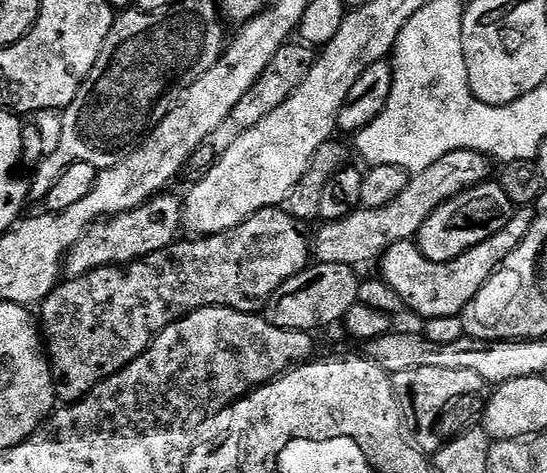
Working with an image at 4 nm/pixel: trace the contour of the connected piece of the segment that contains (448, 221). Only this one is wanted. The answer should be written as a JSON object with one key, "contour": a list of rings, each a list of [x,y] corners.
{"contour":[[[498,181],[482,182],[450,198],[441,204],[441,208],[437,208],[437,212],[433,212],[433,216],[429,216],[429,220],[425,220],[417,235],[418,253],[430,262],[452,262],[457,256],[477,248],[477,244],[497,236],[497,232],[501,232],[501,228],[513,220],[516,209]]]}

